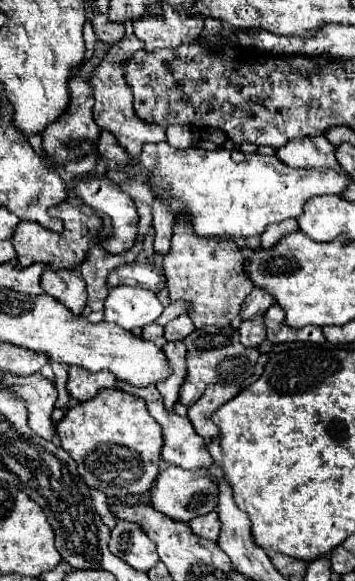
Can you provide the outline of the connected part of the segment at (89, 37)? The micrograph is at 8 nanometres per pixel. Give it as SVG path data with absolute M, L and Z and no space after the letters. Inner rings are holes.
M86 19L83 27L83 38L86 46L85 59L83 60L84 63L87 59L90 59L94 55L95 43L97 40L92 24L88 19Z

